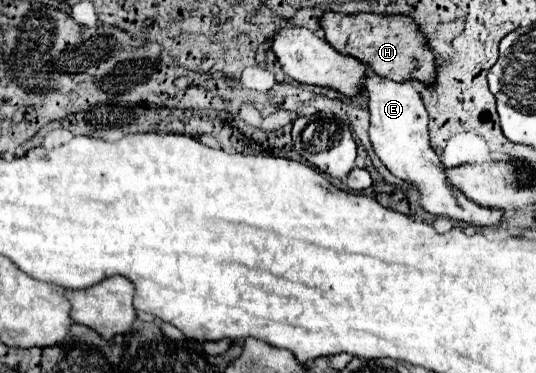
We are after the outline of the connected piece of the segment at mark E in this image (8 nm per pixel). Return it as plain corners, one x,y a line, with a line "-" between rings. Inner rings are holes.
368,68
364,88
370,94
370,140
376,156
384,166
398,178
408,180
422,192
422,206
430,214
470,222
474,226
492,226
502,218
502,210
484,208
468,200
458,188
452,188
452,182
446,176
446,166
440,162
428,140
428,112
420,94
416,92
410,80
392,82
388,78
374,76

